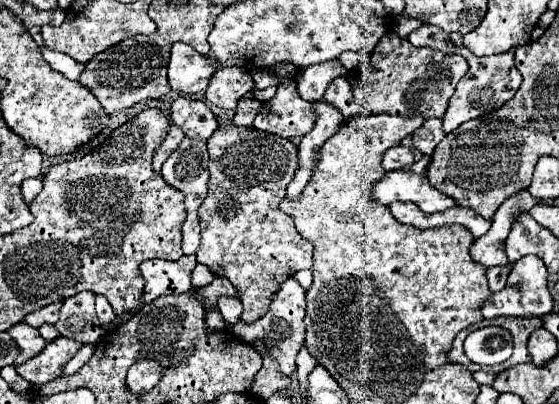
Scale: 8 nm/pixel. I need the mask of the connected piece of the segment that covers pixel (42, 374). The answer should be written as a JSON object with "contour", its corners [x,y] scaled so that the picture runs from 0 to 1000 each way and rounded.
{"contour":[[[100,837],[97,847],[89,847],[75,876],[68,876],[68,886],[57,886],[54,896],[43,896],[39,906],[32,906],[32,926],[50,941],[54,950],[79,950],[89,946],[104,931],[111,931],[111,911],[118,906],[118,896],[147,861],[147,847],[125,842],[125,837]]]}

